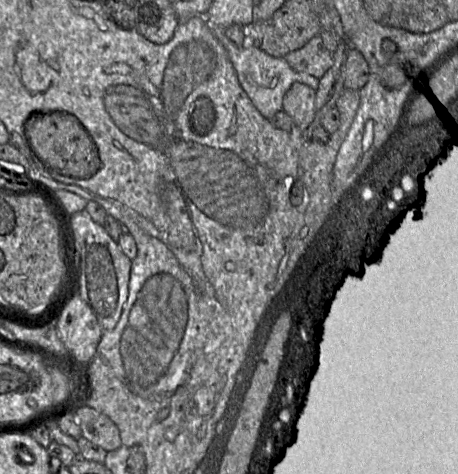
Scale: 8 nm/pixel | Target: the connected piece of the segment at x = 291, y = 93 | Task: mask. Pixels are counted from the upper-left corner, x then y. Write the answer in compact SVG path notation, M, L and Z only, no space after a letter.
M293 83L282 100L282 110L292 118L296 127L306 126L311 122L314 107L315 90L303 83Z

